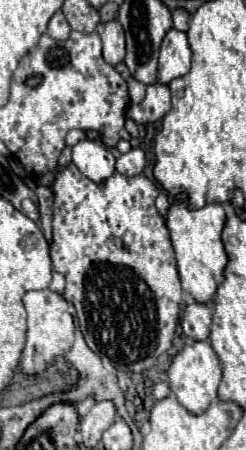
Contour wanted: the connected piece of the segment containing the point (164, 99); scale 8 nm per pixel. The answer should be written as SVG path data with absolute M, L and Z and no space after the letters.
M156 82L146 86L146 98L140 104L130 106L128 116L138 124L148 124L166 116L168 110L170 110L170 88L166 84Z

